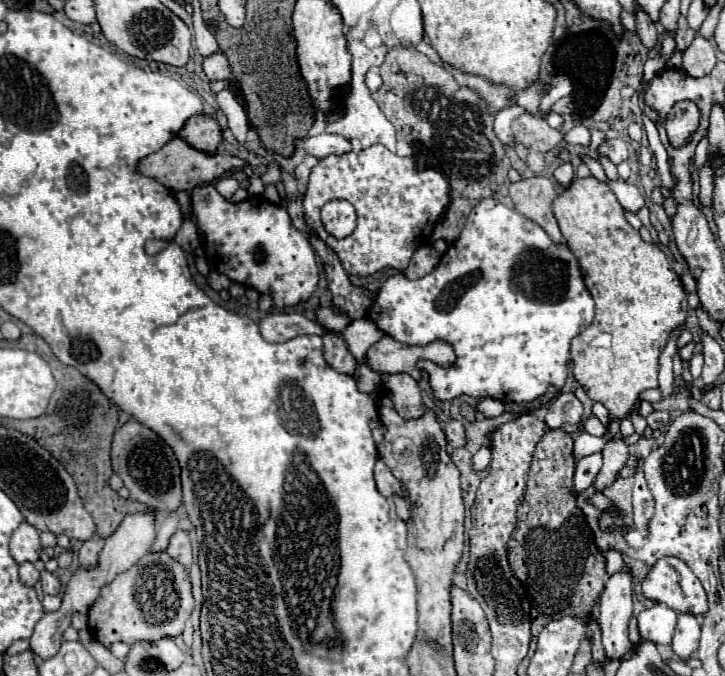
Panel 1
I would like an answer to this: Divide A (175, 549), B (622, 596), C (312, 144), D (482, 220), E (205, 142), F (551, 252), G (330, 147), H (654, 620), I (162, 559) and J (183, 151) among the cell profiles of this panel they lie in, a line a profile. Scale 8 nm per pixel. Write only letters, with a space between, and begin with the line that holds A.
A
B
C G
D F
E
H
I
J

